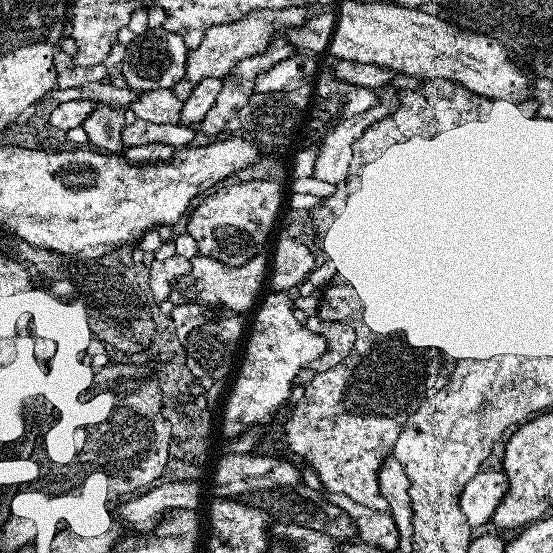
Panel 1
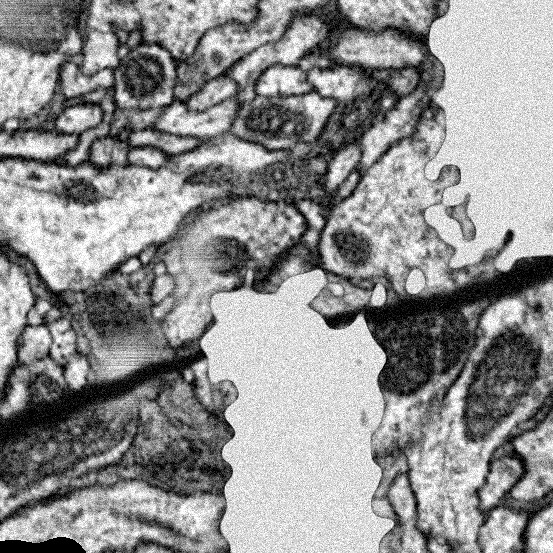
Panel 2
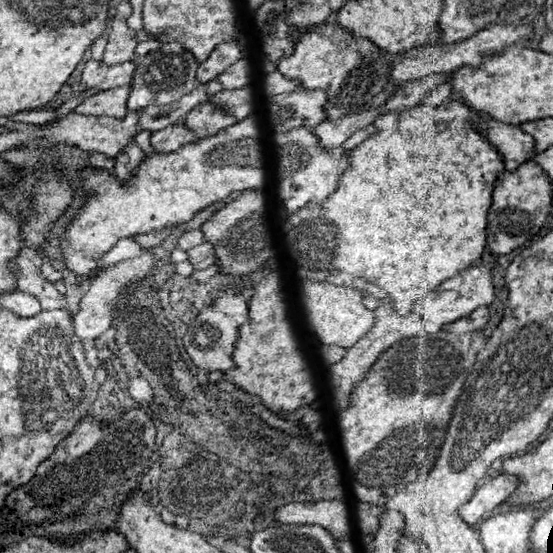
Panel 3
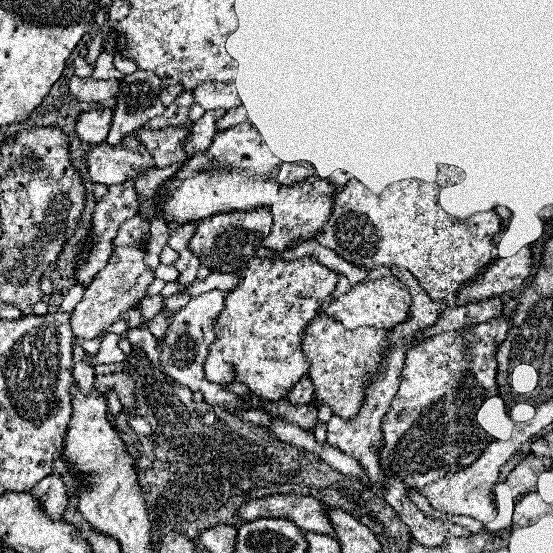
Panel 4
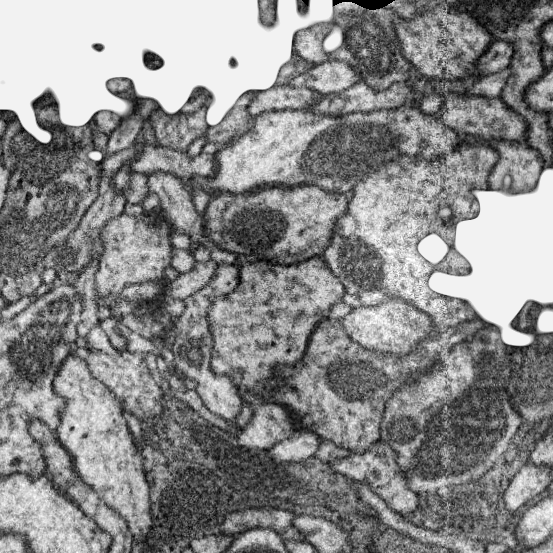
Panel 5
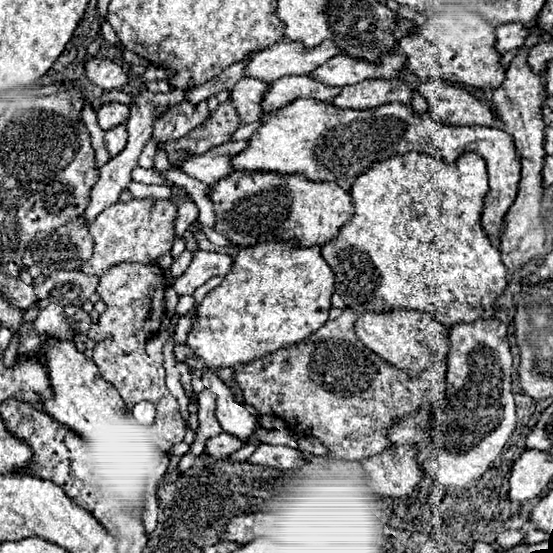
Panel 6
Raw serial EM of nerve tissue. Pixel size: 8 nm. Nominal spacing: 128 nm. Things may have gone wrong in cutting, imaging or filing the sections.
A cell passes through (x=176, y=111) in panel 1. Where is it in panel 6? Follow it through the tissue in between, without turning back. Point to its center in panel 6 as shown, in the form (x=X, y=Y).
(x=287, y=89)

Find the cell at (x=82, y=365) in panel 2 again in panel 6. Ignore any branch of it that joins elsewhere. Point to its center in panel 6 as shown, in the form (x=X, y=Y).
(x=140, y=231)

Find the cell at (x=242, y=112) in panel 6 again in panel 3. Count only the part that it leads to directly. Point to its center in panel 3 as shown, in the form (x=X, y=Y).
(x=205, y=122)

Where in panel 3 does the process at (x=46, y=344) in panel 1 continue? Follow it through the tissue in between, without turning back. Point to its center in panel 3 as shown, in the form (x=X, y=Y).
(x=20, y=303)

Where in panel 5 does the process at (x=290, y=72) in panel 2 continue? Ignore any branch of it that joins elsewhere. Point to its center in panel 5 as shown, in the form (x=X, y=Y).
(x=331, y=77)

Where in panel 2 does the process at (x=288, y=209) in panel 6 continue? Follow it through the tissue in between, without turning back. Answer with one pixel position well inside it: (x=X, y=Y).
(x=233, y=246)

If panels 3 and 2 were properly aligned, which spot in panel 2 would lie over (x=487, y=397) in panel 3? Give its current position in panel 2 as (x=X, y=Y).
(x=498, y=371)

